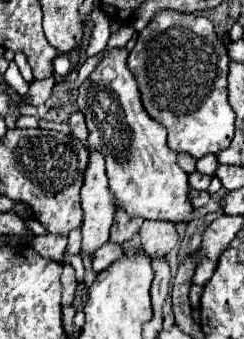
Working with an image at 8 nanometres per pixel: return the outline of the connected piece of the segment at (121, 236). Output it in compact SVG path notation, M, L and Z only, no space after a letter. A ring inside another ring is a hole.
M117 208L117 212L115 212L115 222L113 222L113 226L111 226L111 236L109 236L109 240L123 244L123 242L129 240L133 234L137 234L137 230L139 230L139 226L143 224L143 220L145 220L145 218L131 218L125 210Z

